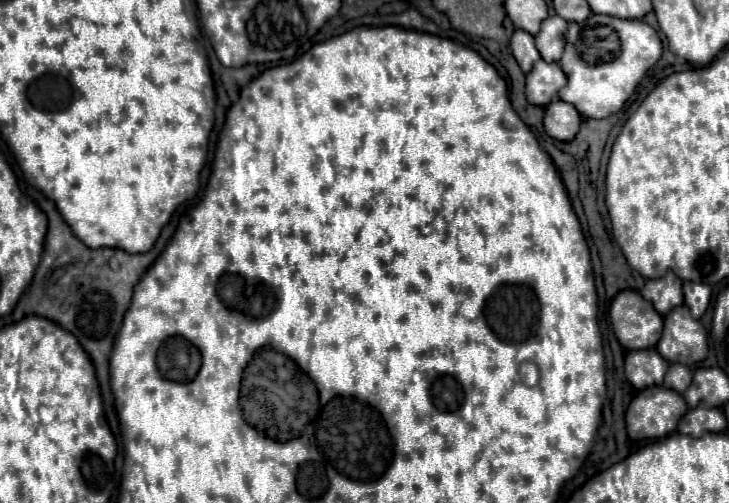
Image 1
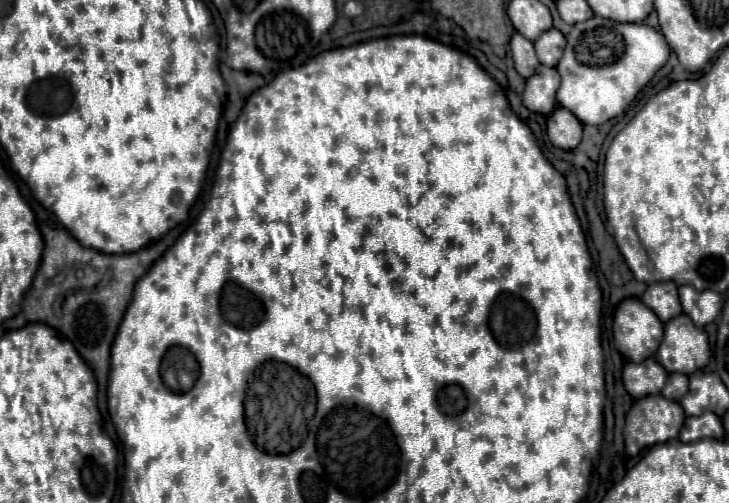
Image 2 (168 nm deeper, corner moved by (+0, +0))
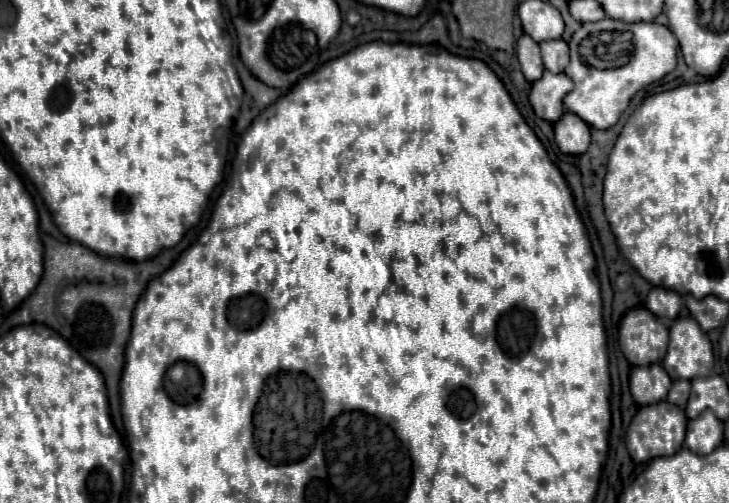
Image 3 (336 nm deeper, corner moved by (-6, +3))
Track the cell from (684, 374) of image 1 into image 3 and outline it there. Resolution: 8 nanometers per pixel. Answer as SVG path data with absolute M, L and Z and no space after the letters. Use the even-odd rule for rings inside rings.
M676 380L668 392L668 402L670 404L676 404L678 408L686 408L686 402L688 402L688 394L690 394L690 382L688 380Z

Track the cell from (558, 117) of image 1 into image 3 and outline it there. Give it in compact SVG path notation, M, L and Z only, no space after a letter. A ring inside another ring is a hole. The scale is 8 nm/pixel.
M566 112L558 124L554 124L554 136L556 144L562 154L584 154L590 146L590 128L588 124L574 116L572 112Z

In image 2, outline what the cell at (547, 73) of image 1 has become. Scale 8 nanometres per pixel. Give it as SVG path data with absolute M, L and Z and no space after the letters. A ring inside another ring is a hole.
M540 65L538 71L526 81L524 105L530 111L550 115L556 109L556 91L560 87L560 75L554 67Z

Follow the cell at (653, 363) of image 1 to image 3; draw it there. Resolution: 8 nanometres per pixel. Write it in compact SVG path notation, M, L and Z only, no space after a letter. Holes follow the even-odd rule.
M652 364L646 368L634 368L630 374L630 392L636 404L656 404L662 402L672 386L670 376L660 364Z

